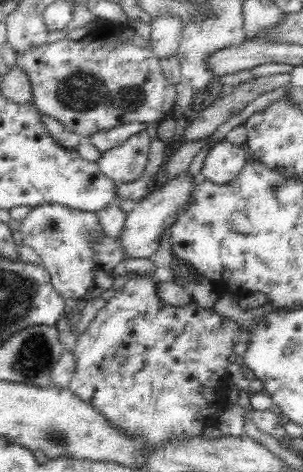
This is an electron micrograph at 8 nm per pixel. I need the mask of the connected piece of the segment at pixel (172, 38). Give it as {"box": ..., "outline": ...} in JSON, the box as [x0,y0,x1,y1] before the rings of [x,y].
{"box":[150,16,183,60],"outline":[[[156,16],[151,21],[150,42],[154,56],[161,60],[176,57],[180,50],[183,29],[180,18],[176,16]]]}

